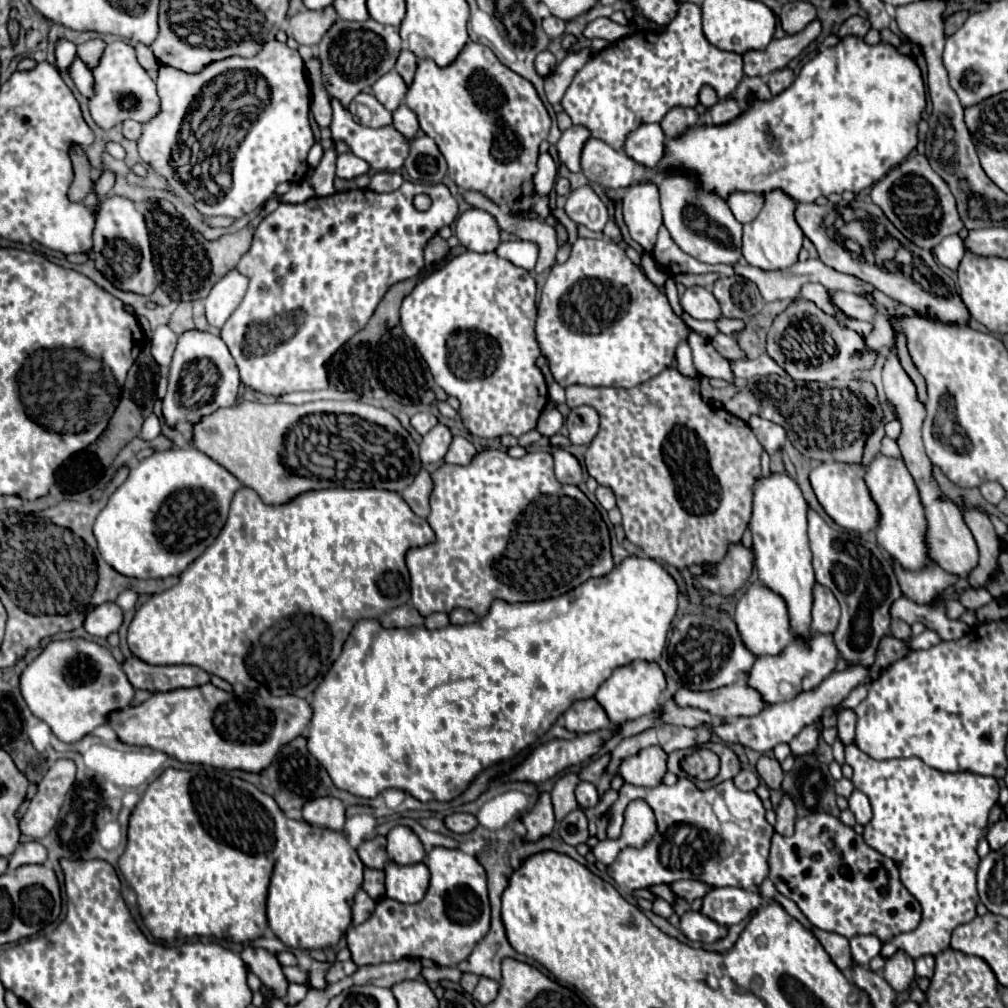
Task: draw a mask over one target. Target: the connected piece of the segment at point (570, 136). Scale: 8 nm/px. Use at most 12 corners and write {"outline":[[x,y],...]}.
{"outline":[[586,127],[566,129],[558,141],[560,161],[580,171],[580,153],[590,139]]}

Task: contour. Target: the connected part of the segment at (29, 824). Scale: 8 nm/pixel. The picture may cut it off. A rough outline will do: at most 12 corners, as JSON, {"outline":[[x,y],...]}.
{"outline":[[58,759],[18,821],[42,839],[76,779],[72,759]]}

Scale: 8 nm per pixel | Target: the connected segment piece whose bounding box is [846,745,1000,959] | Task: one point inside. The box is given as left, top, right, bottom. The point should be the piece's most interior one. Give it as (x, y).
(930, 822)

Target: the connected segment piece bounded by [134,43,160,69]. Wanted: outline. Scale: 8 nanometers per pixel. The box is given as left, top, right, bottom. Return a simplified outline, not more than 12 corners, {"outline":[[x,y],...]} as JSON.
{"outline":[[134,45],[138,63],[144,69],[158,69],[150,47]]}

